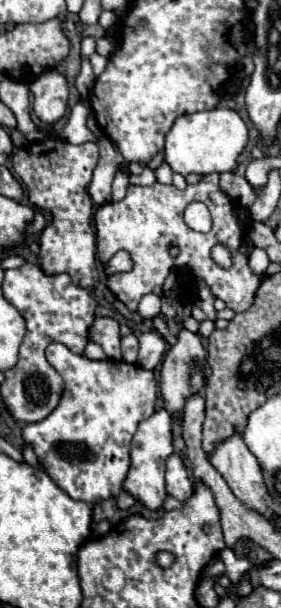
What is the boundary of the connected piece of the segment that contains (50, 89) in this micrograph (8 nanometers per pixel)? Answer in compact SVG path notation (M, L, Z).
M51 69L51 71L39 75L39 79L35 79L29 85L29 89L35 95L33 111L43 113L45 125L53 125L65 115L69 93L67 93L67 81L61 73Z

